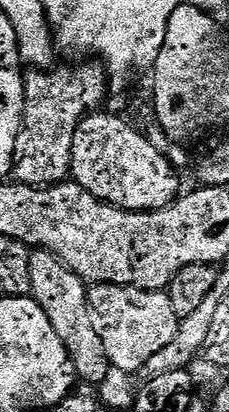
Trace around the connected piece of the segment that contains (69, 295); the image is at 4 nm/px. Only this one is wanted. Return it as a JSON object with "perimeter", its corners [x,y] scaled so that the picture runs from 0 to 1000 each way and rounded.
{"perimeter":[[[179,604],[131,612],[131,670],[131,716],[175,740],[175,750],[192,750],[210,779],[227,779],[227,799],[245,799],[262,828],[279,828],[323,879],[336,917],[402,934],[437,932],[485,886],[472,857],[454,857],[454,828],[437,828],[437,808],[419,808],[419,789],[402,789],[380,689],[358,684],[345,667],[319,667],[253,621]]]}

